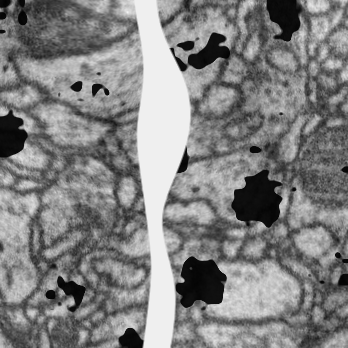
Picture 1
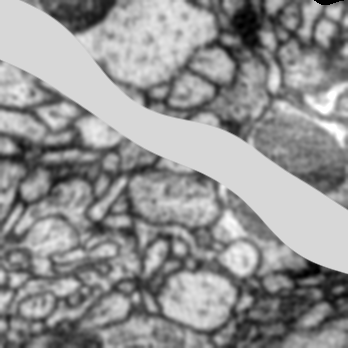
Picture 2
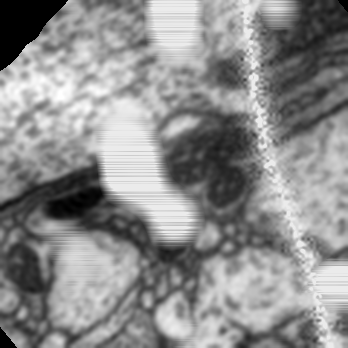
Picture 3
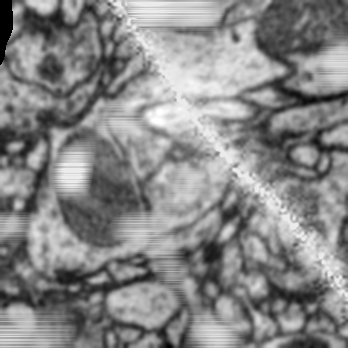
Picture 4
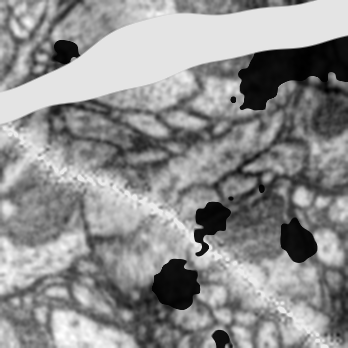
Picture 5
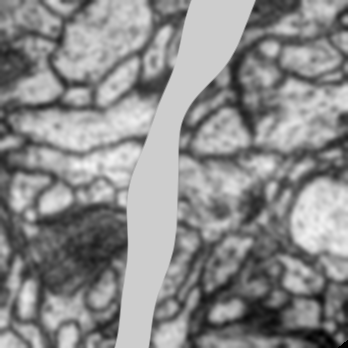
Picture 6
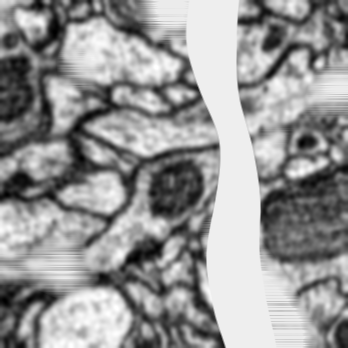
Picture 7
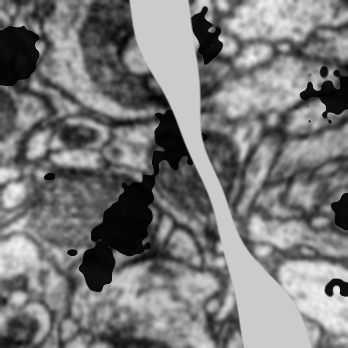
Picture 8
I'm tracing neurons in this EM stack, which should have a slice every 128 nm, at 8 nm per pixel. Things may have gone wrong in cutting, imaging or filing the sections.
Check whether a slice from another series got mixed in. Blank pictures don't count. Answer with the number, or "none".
3

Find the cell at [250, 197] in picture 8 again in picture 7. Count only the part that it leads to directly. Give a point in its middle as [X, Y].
[105, 156]

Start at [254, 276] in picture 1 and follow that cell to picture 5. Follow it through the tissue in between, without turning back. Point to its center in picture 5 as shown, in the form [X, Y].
[86, 342]

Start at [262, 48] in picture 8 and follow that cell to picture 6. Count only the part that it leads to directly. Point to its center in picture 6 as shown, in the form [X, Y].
[125, 77]

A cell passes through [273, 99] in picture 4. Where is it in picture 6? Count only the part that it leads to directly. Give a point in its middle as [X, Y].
[78, 96]

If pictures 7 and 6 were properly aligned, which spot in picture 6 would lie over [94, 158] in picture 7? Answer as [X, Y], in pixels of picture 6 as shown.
[231, 86]

